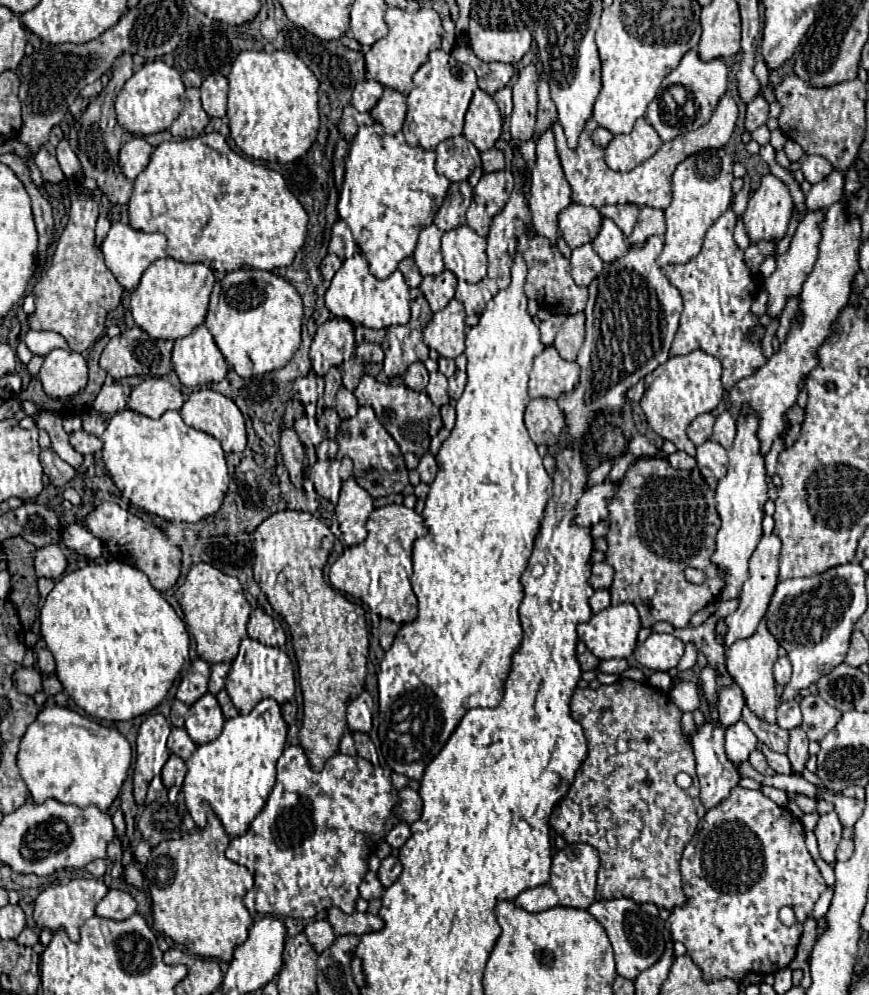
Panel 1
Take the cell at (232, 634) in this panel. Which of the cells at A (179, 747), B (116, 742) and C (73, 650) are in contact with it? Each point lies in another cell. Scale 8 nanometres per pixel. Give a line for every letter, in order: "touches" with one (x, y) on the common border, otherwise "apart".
A: apart
B: apart
C: touches (187, 630)

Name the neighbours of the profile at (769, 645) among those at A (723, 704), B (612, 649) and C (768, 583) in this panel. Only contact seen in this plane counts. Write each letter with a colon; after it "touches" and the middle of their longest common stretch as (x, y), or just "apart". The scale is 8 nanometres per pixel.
A: touches (742, 692)
B: apart
C: touches (747, 636)

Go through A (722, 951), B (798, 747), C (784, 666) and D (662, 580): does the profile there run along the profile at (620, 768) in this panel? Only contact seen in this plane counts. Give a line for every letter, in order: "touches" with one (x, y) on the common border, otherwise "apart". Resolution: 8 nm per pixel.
A: touches (680, 861)
B: apart
C: apart
D: apart

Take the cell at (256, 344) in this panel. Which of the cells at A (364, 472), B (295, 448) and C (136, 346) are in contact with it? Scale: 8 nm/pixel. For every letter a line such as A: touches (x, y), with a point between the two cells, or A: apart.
A: apart
B: apart
C: apart

